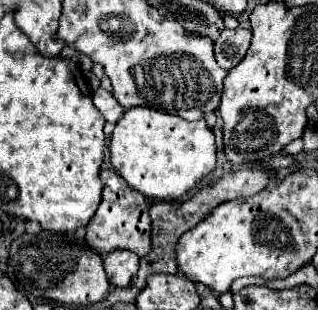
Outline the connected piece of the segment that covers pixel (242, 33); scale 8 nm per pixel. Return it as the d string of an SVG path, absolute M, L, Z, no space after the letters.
M236 27L236 29L224 29L220 37L214 41L214 55L222 69L230 71L234 65L238 65L250 45L252 31L248 27Z

